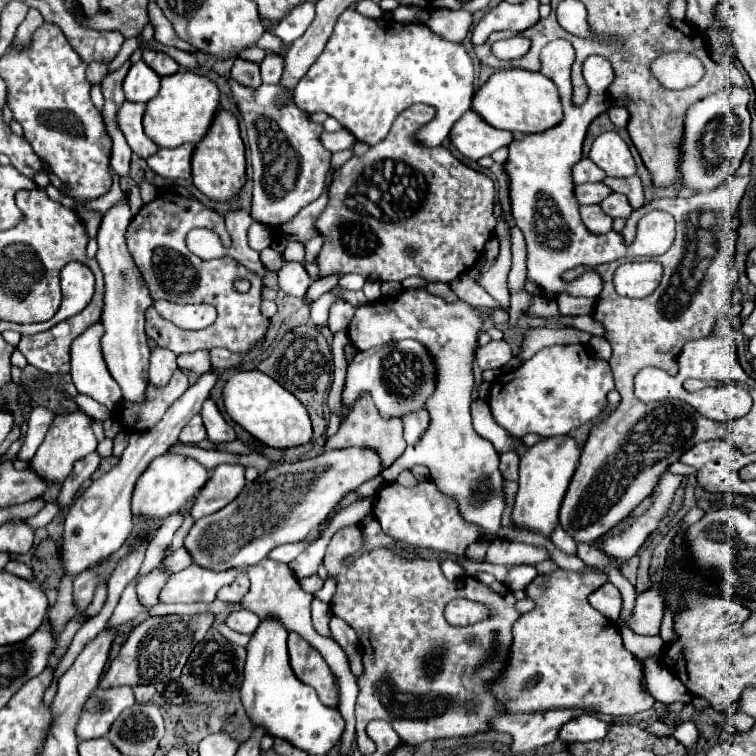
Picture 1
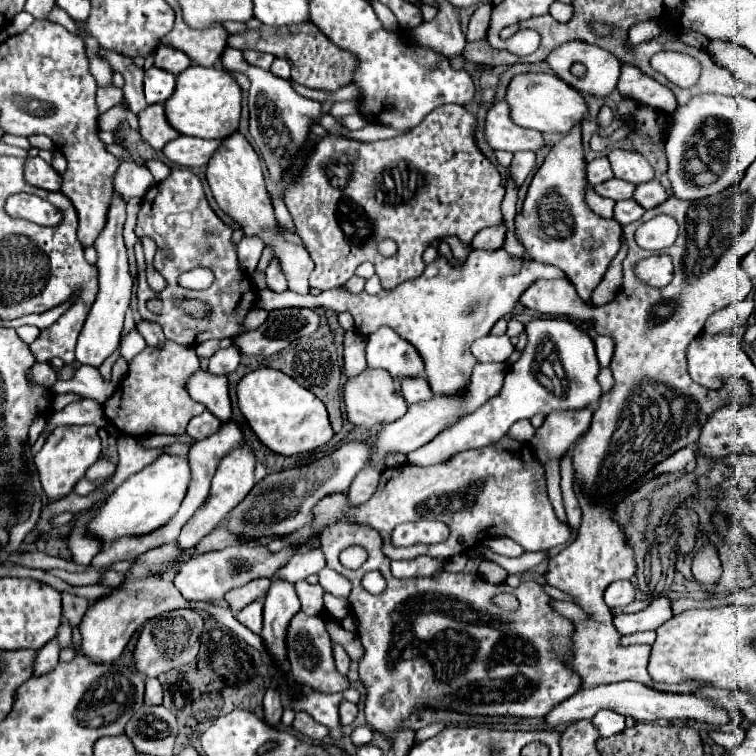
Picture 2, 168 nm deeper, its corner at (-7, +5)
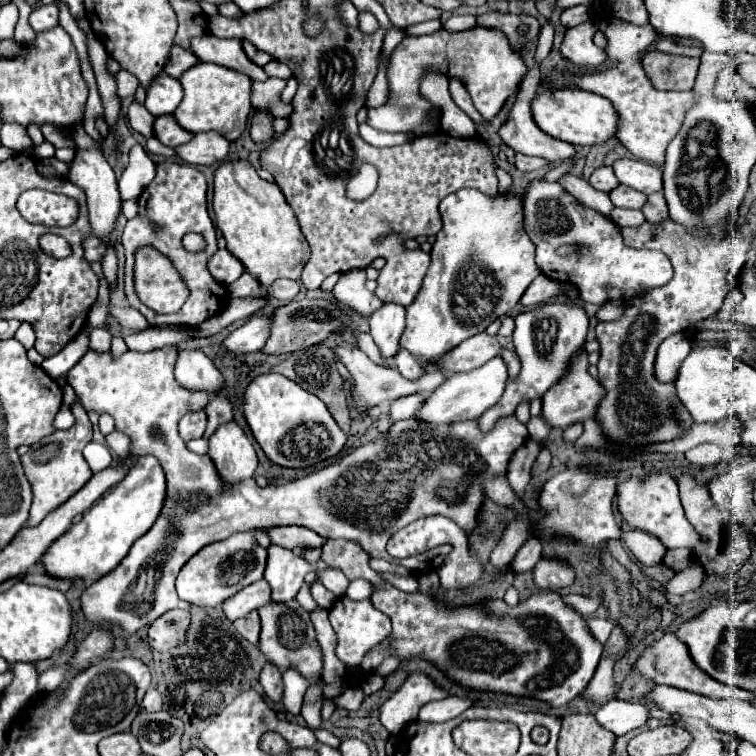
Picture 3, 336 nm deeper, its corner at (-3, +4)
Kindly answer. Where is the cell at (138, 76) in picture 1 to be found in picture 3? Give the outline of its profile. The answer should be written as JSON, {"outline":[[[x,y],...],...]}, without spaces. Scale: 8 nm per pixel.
{"outline":[[[162,73],[156,77],[156,81],[150,85],[146,93],[146,109],[158,117],[158,115],[170,115],[176,111],[184,97],[182,85],[178,79]]]}

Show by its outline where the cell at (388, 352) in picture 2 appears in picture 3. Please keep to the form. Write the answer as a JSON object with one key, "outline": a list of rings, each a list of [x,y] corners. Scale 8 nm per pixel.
{"outline":[[[382,303],[382,307],[370,315],[370,335],[386,359],[392,359],[398,351],[398,341],[404,331],[404,317],[406,309],[398,303]]]}

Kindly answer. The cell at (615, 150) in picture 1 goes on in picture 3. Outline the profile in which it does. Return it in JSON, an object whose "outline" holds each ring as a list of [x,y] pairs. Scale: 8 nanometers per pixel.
{"outline":[[[620,159],[614,163],[614,173],[622,185],[628,185],[646,195],[662,189],[662,171],[648,161]]]}

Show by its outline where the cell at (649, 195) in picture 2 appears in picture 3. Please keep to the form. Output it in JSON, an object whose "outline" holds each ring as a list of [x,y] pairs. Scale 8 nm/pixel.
{"outline":[[[662,191],[652,193],[648,197],[648,203],[642,207],[642,213],[646,215],[646,221],[650,223],[662,223],[668,219],[668,207],[666,207],[666,199]]]}

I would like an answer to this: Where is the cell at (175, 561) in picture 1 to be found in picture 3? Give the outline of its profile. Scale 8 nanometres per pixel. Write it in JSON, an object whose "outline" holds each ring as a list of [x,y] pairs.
{"outline":[[[270,527],[268,533],[270,533],[272,543],[288,547],[288,549],[298,547],[300,553],[308,547],[320,547],[324,543],[324,539],[318,533],[306,527]]]}

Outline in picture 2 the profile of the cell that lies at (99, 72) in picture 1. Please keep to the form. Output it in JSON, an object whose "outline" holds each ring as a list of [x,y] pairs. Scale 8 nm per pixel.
{"outline":[[[112,86],[98,88],[96,104],[98,104],[98,110],[100,112],[106,112],[108,108],[112,108],[112,106],[116,106],[120,102],[122,102],[122,90],[120,88],[112,88]]]}

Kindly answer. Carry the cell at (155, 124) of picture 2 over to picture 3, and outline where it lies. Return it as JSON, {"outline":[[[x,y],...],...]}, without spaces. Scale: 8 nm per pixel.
{"outline":[[[174,115],[158,117],[156,123],[154,123],[154,133],[156,133],[156,139],[162,141],[164,145],[168,145],[168,147],[184,145],[184,143],[188,143],[194,137],[194,133],[184,131],[178,125],[178,121],[174,121]]]}

